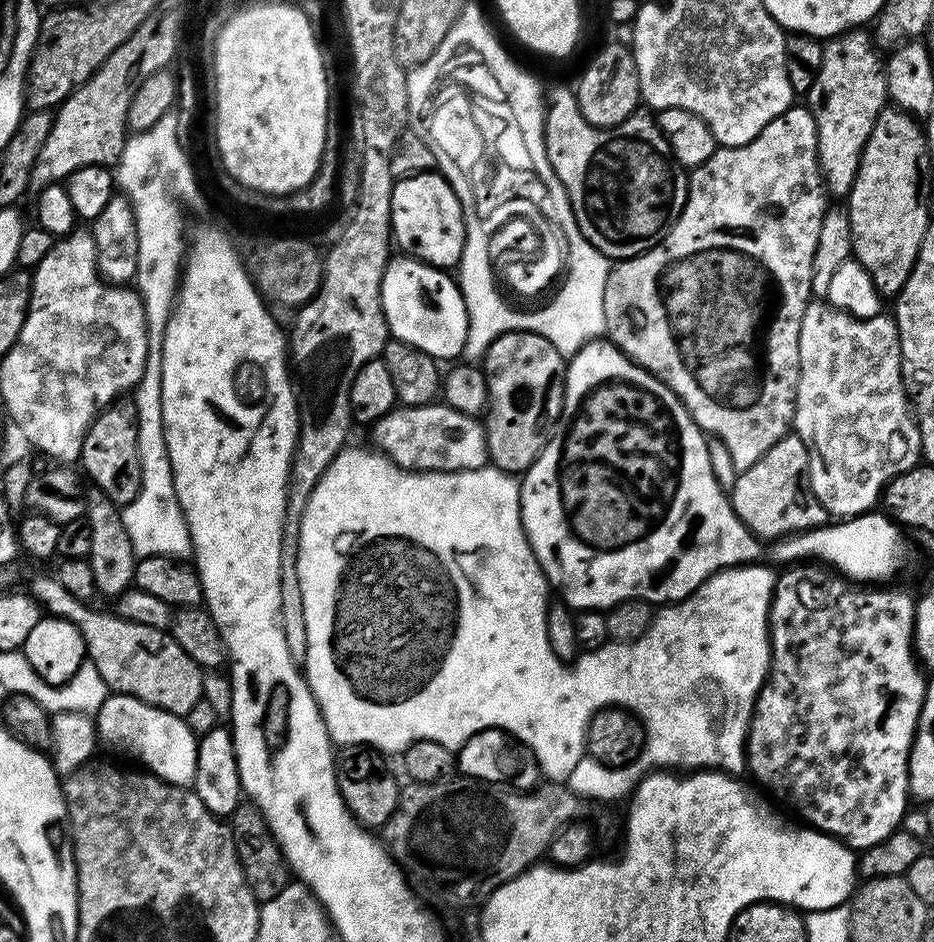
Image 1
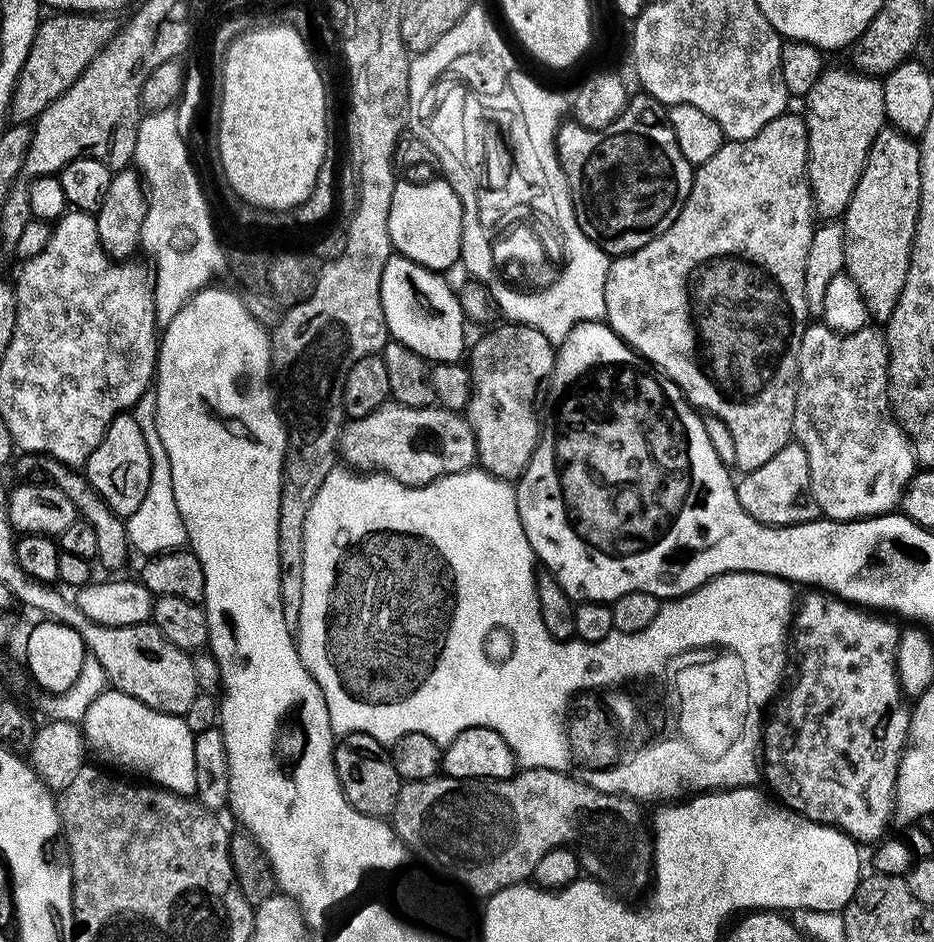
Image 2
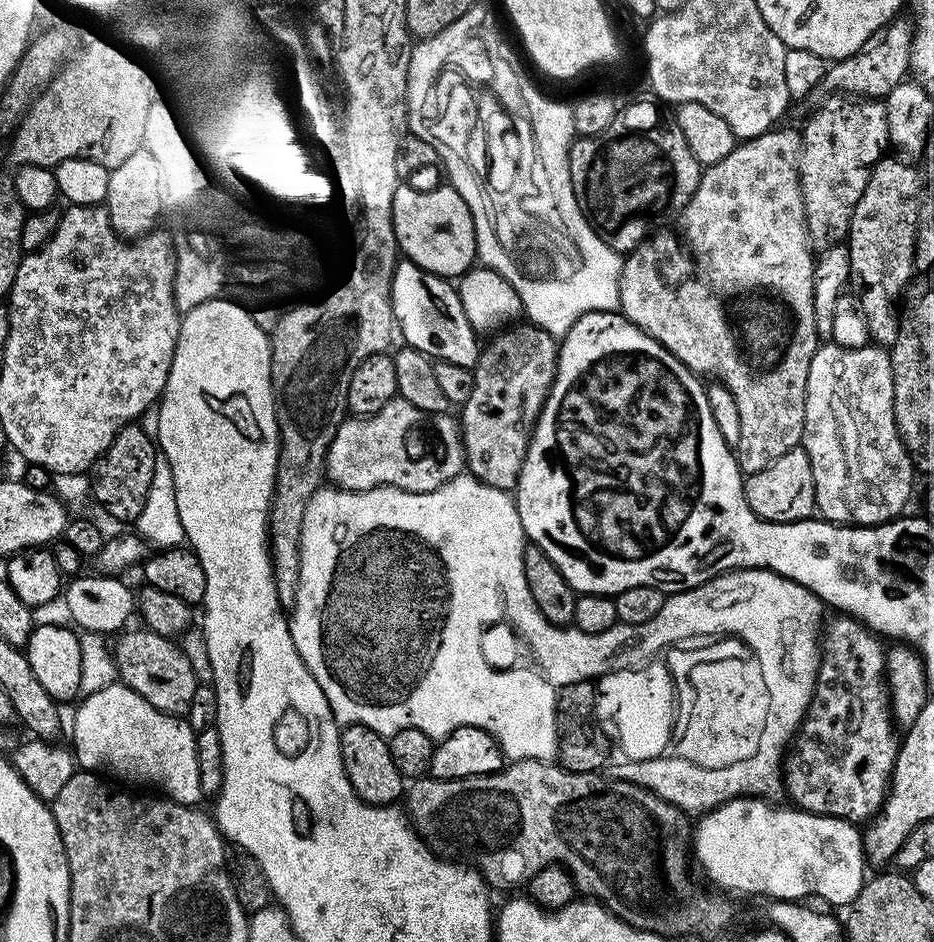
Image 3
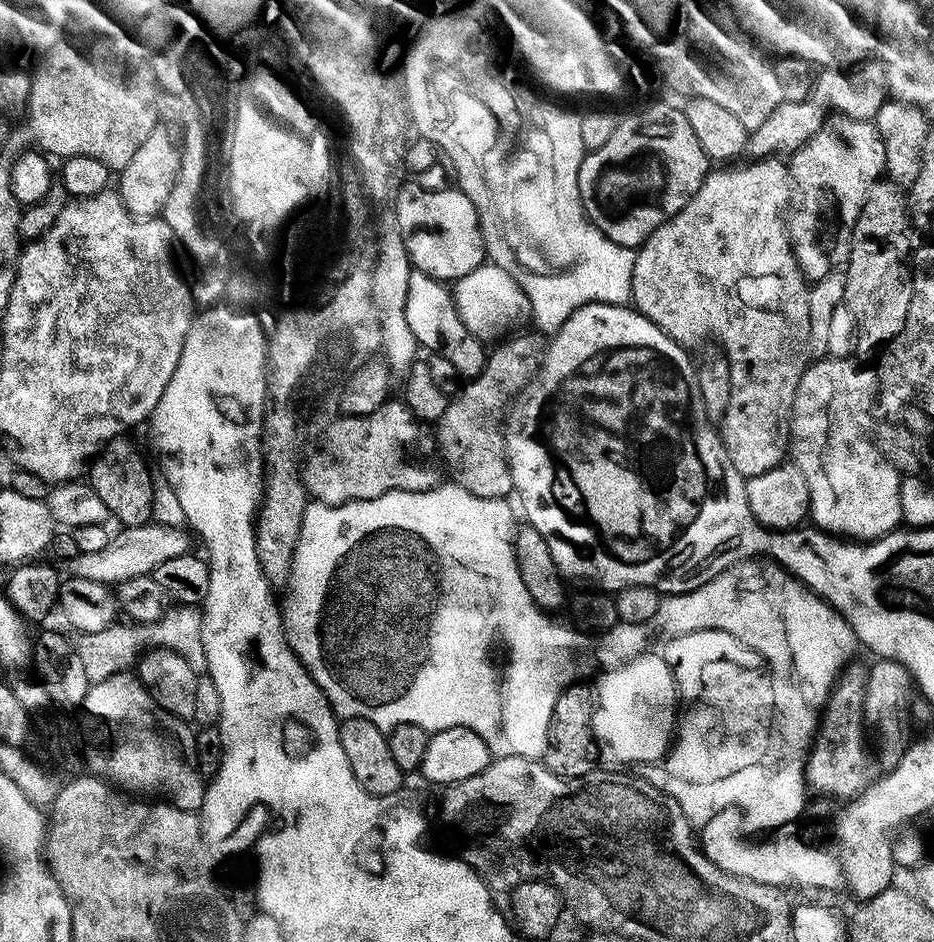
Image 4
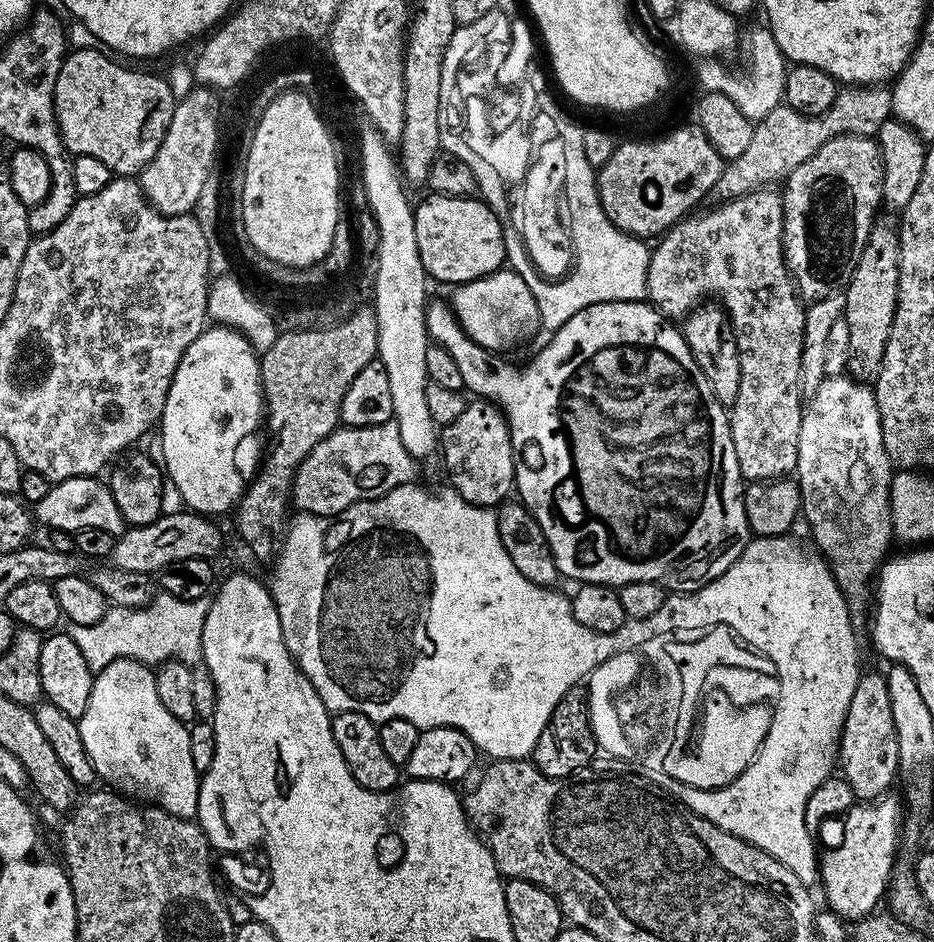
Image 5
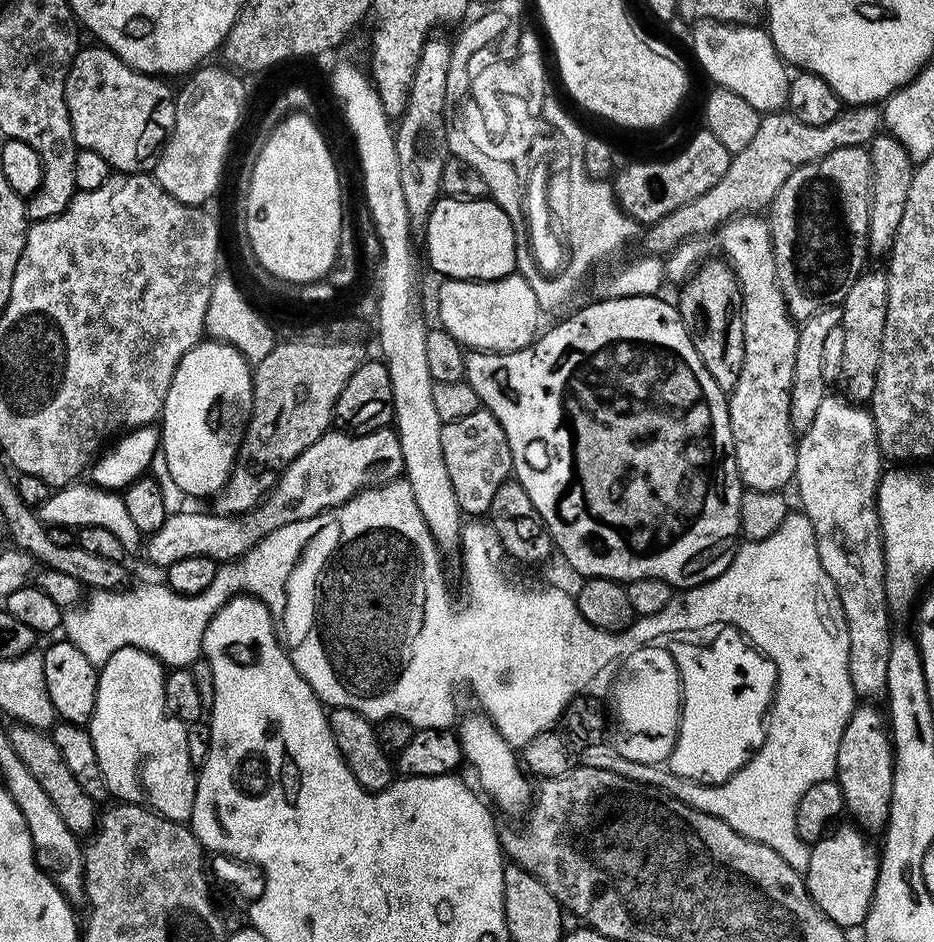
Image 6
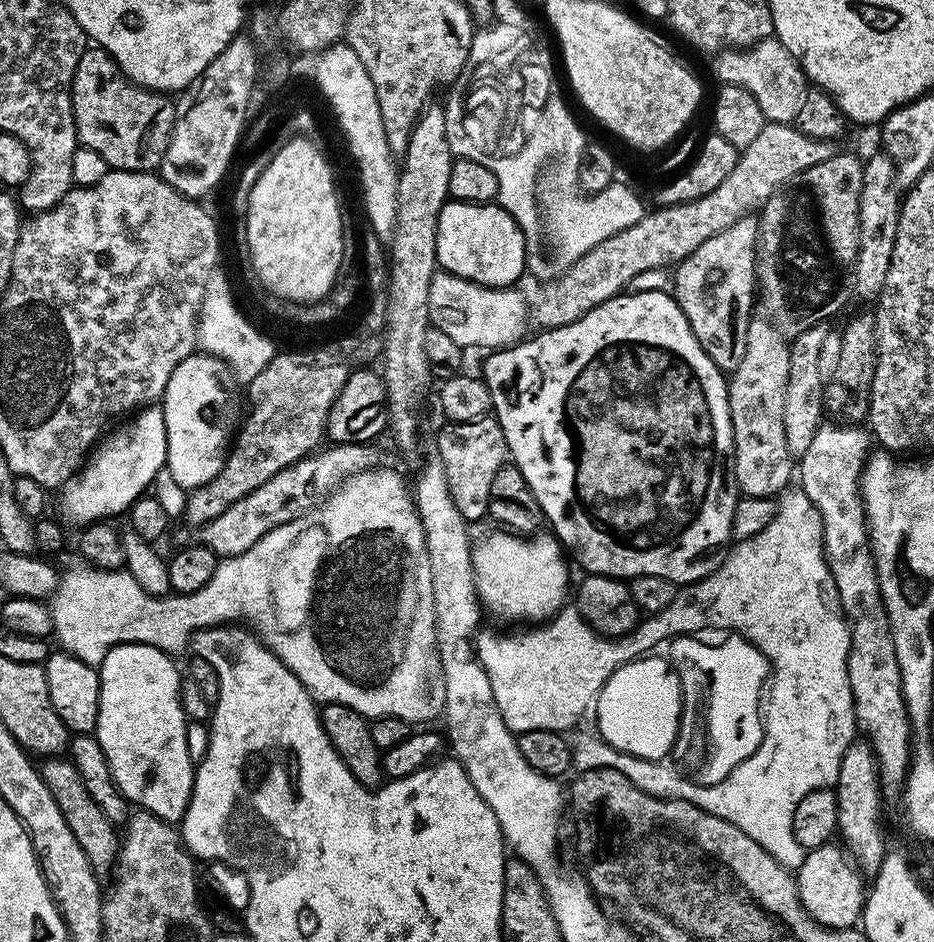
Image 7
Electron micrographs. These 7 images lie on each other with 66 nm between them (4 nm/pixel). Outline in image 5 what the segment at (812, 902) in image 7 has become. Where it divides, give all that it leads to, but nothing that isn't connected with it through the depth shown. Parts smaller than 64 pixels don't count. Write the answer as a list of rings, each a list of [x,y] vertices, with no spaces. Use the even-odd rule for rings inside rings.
[[[880,799],[875,802],[856,802],[852,805],[856,809],[853,812],[850,808],[842,816],[844,821],[844,833],[840,836],[840,845],[832,848],[828,853],[819,857],[819,879],[827,900],[827,907],[835,912],[837,916],[845,921],[859,922],[866,916],[871,916],[877,911],[876,903],[885,899],[893,879],[896,867],[896,852],[892,848],[902,843],[902,804],[884,804]]]

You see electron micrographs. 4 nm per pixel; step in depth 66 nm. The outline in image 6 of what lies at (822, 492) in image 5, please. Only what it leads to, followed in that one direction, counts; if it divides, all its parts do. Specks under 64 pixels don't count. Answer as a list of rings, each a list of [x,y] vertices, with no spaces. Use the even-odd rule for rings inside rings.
[[[828,394],[818,407],[814,422],[799,437],[796,446],[796,474],[794,488],[800,491],[800,504],[804,515],[810,518],[816,535],[818,558],[828,580],[834,582],[848,627],[850,638],[850,682],[857,697],[883,697],[886,686],[886,665],[890,663],[890,650],[894,636],[888,633],[888,599],[884,589],[884,539],[880,533],[880,515],[876,509],[876,495],[882,475],[882,453],[876,440],[876,427],[867,407],[853,404],[843,395]]]

